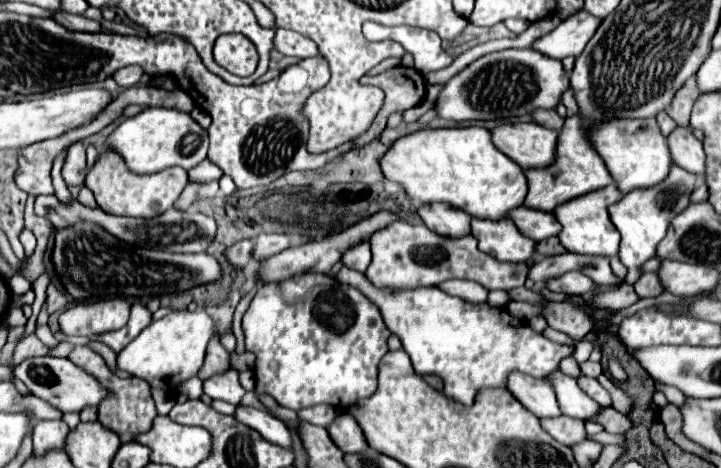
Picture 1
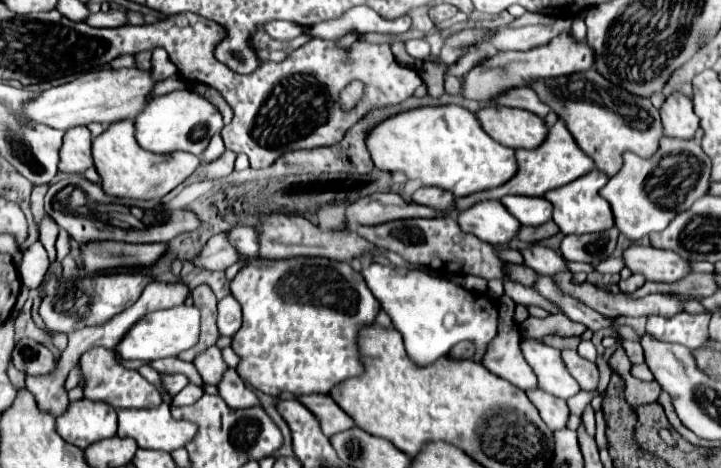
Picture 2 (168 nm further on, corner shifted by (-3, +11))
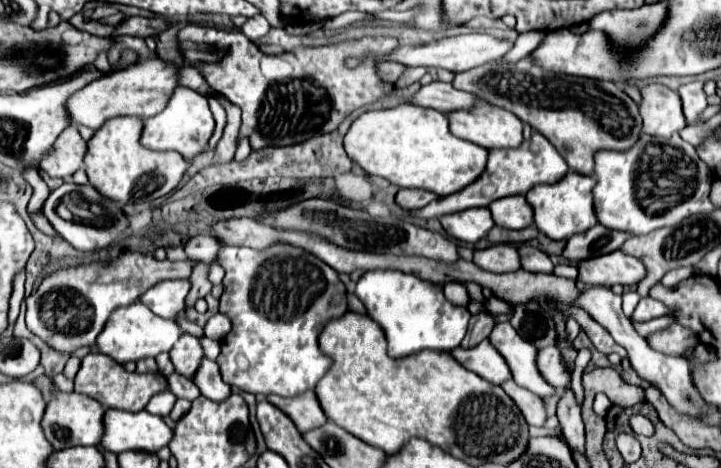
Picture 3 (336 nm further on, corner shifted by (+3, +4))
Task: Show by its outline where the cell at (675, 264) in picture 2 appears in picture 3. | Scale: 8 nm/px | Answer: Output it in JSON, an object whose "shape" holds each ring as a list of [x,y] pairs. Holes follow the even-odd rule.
{"shape":[[[615,250],[607,256],[597,256],[591,260],[579,262],[579,278],[591,286],[637,286],[639,280],[647,274],[647,268],[635,256],[627,256],[621,250]]]}

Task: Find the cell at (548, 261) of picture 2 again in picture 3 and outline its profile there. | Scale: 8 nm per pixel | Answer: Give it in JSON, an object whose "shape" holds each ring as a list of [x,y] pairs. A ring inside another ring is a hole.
{"shape":[[[493,244],[475,252],[475,264],[489,272],[515,272],[521,268],[521,256],[513,244]]]}

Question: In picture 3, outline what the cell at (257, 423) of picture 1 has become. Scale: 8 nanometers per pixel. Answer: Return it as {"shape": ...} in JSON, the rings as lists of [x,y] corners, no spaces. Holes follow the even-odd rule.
{"shape":[[[203,358],[193,382],[199,386],[201,394],[213,402],[223,402],[227,400],[227,396],[231,396],[231,386],[223,382],[219,374],[219,366],[213,360]]]}

